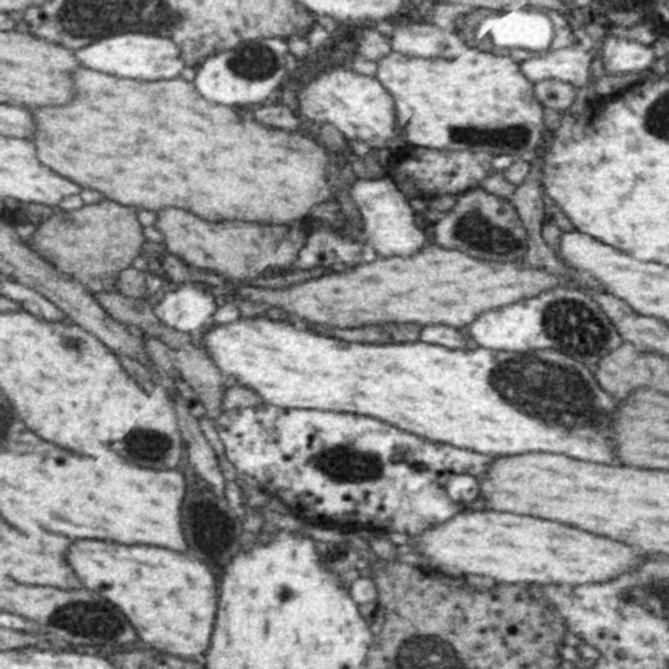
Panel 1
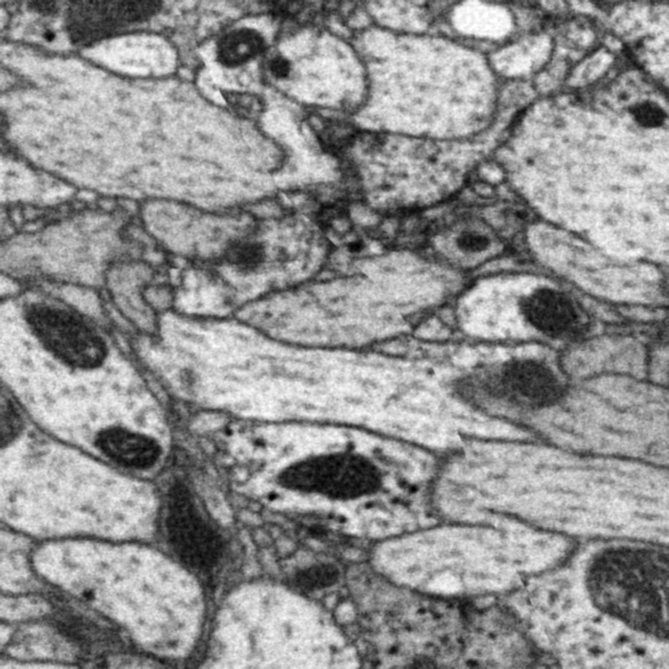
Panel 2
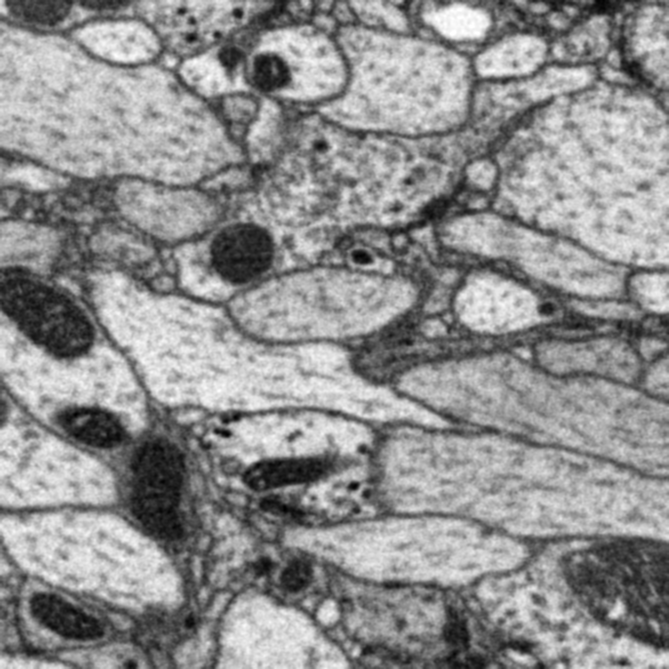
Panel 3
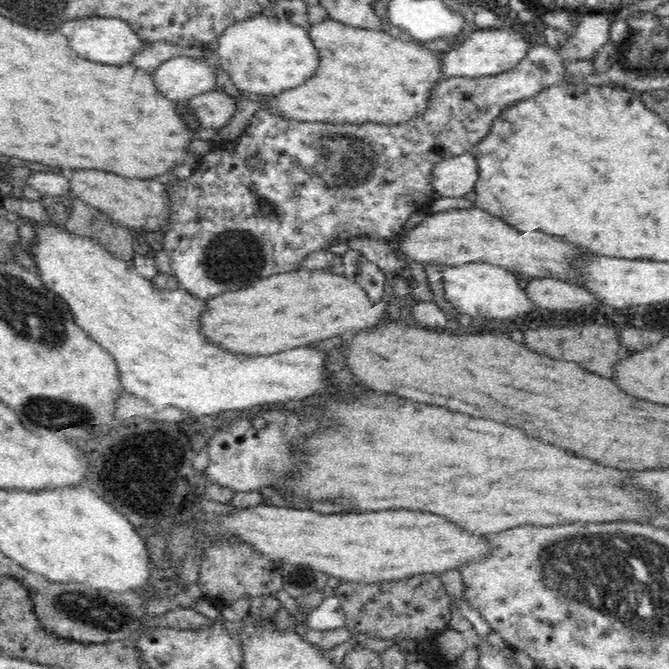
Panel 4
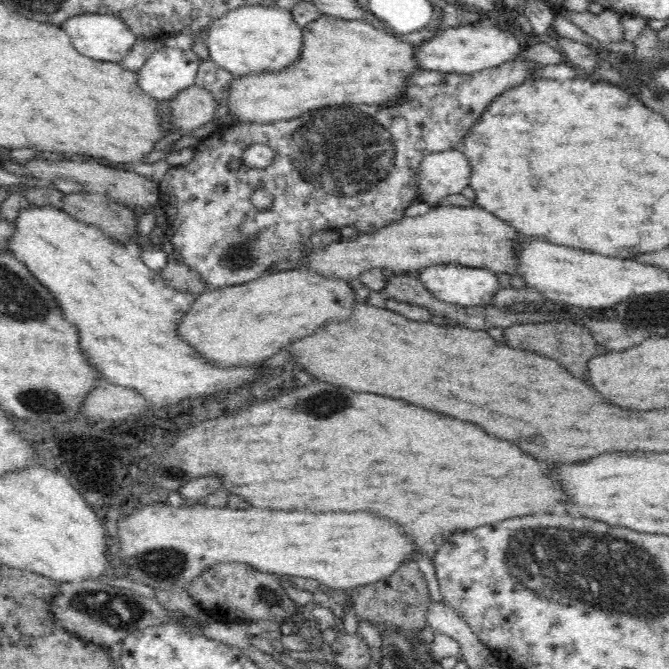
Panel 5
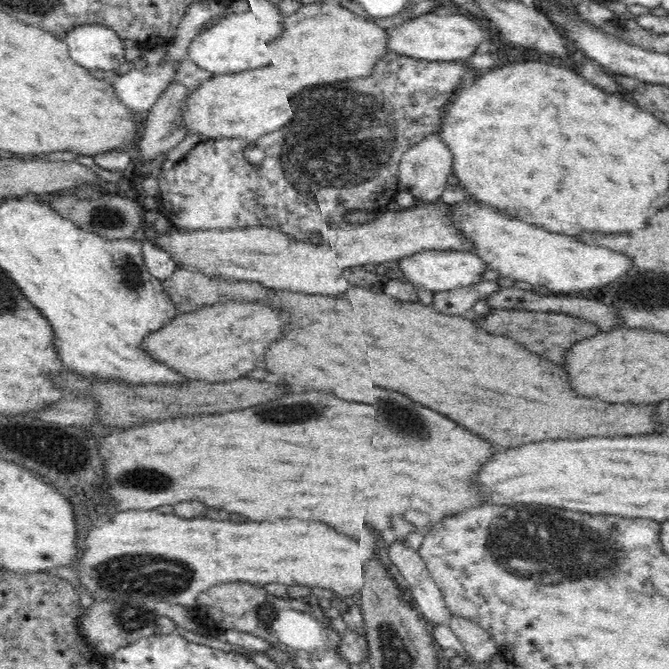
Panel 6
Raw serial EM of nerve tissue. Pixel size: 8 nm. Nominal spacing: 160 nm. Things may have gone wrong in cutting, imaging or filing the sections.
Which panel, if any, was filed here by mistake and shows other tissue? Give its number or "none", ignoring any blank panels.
none

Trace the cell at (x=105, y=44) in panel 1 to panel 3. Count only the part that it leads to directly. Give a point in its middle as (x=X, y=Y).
(x=132, y=42)

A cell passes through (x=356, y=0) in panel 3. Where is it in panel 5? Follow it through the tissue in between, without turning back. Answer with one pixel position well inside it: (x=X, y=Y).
(x=327, y=1)

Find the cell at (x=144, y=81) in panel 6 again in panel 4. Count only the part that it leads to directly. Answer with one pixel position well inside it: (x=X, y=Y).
(x=181, y=78)

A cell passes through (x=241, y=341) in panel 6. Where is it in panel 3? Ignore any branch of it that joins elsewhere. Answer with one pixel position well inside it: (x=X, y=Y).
(x=324, y=304)

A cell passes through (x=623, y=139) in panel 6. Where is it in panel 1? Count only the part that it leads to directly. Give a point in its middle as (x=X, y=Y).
(x=645, y=173)

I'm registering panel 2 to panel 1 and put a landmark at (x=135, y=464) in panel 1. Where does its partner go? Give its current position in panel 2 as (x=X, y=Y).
(x=135, y=478)

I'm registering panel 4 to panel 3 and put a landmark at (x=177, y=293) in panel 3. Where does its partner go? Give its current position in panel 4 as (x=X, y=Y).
(x=170, y=295)

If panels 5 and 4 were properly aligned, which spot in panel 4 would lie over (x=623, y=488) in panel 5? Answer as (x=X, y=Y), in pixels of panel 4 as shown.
(x=630, y=486)

